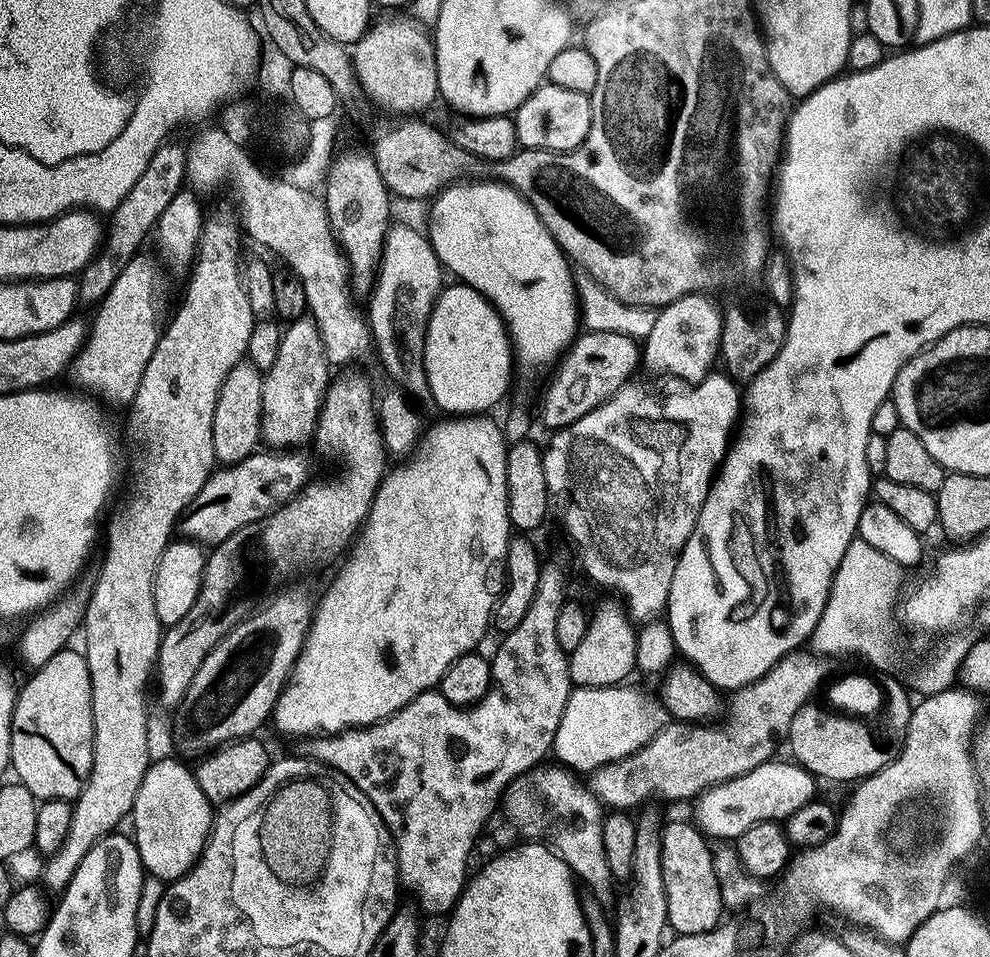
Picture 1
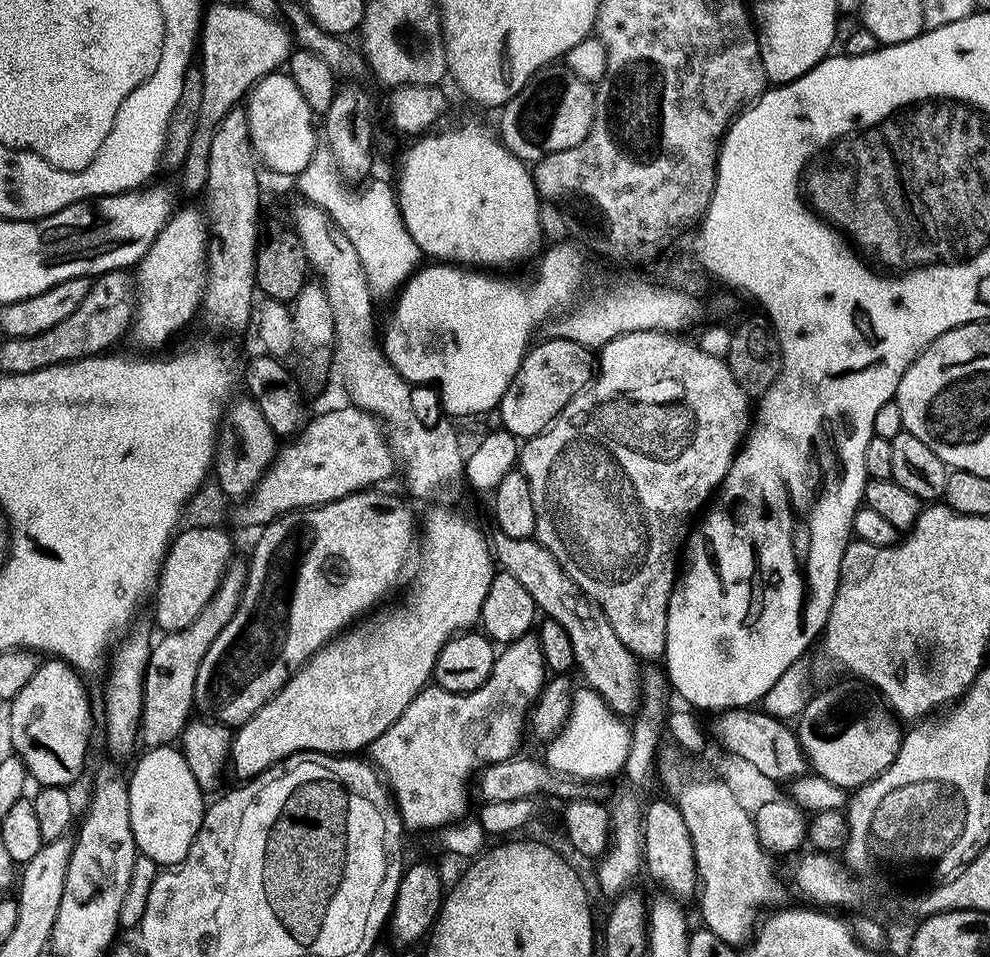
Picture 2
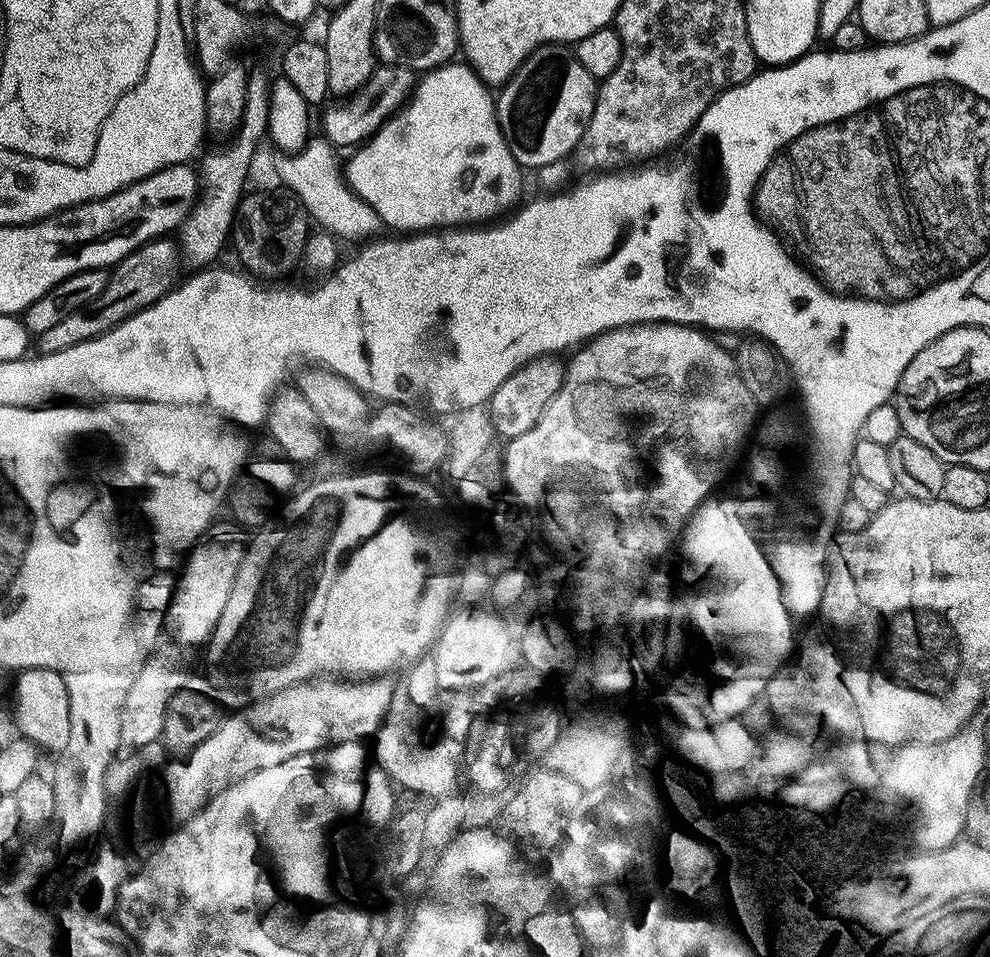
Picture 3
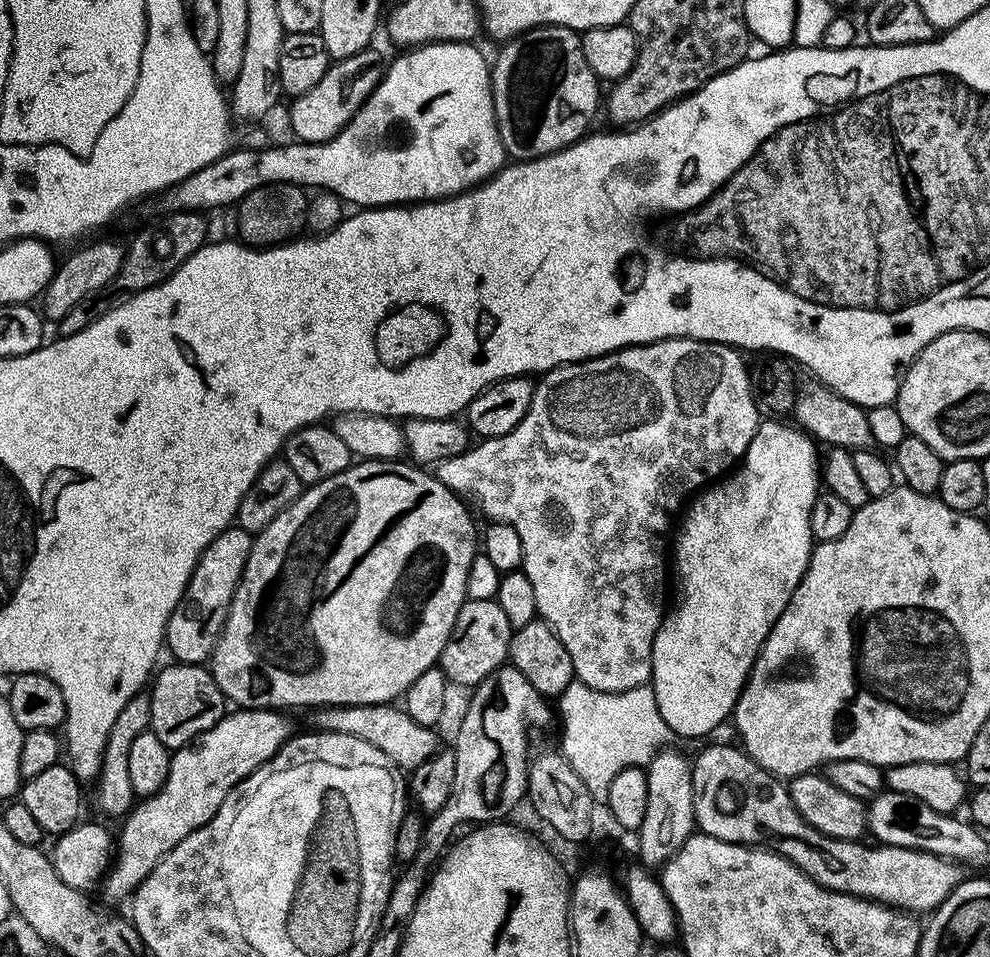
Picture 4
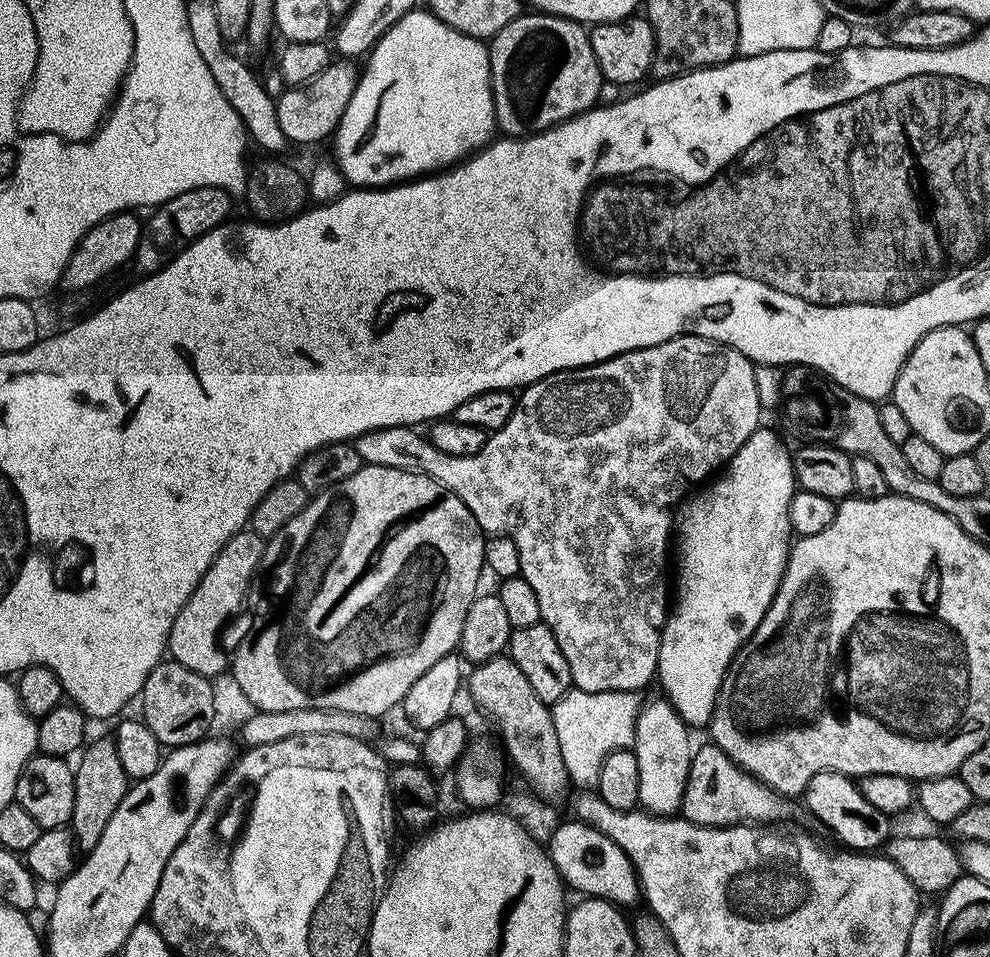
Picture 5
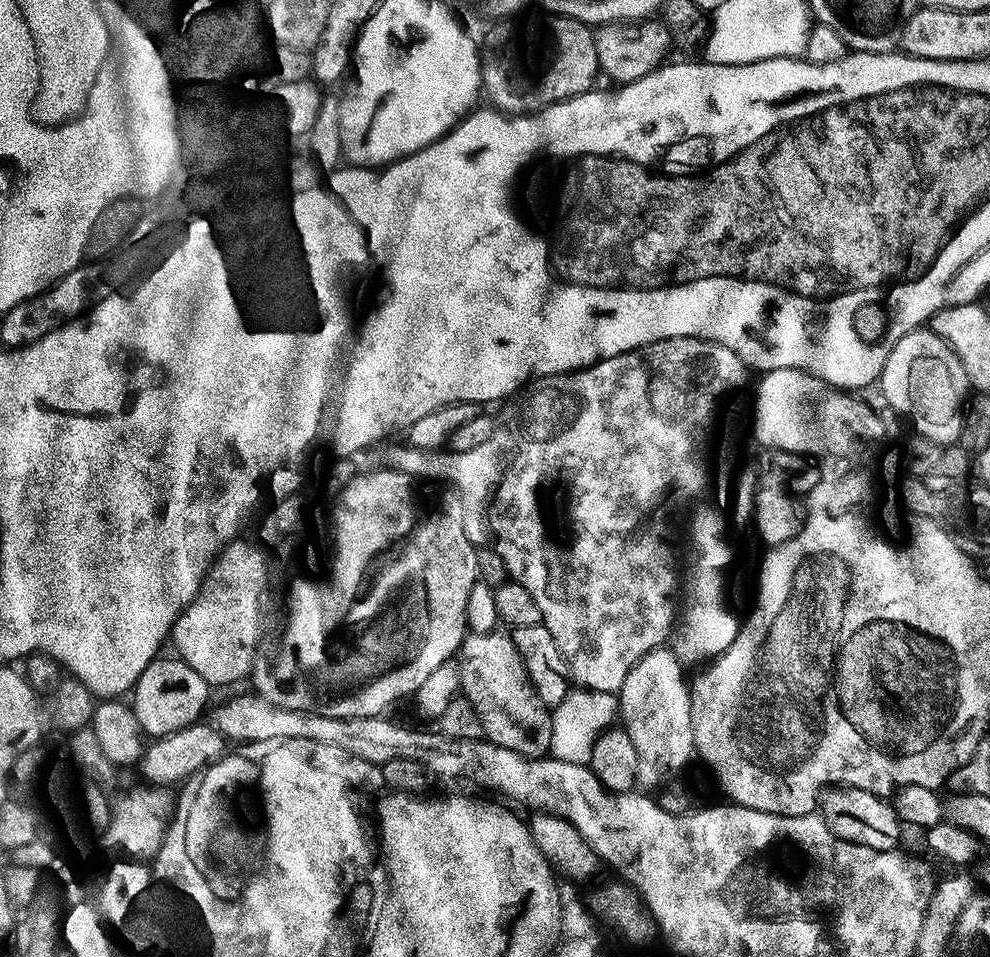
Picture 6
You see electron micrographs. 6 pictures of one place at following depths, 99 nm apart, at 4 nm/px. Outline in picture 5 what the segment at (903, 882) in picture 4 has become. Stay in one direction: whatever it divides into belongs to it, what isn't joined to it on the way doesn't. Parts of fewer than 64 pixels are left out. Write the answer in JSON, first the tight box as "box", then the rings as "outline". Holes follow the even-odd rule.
{"box":[682,742,821,830],"outline":[[[705,742],[701,748],[699,745],[693,751],[682,816],[685,820],[707,828],[732,828],[735,824],[746,823],[776,826],[779,820],[797,820],[804,830],[821,827],[818,818],[811,816],[795,799],[779,796],[769,784],[764,784],[757,776],[742,770],[718,745],[711,742]]]}

